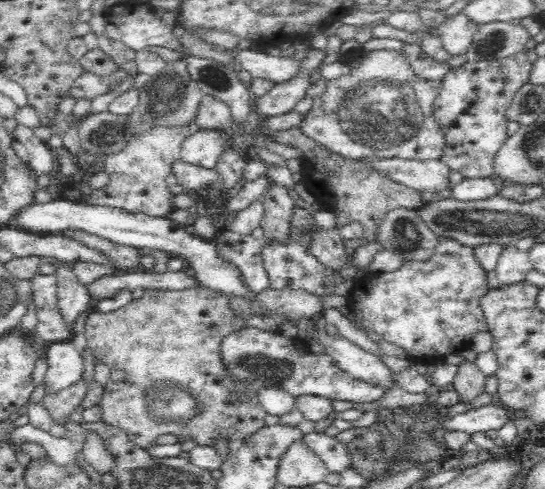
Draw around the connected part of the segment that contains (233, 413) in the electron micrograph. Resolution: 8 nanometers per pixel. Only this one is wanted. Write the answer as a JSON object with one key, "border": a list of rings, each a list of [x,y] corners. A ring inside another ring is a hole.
{"border":[[[198,283],[194,287],[183,288],[182,291],[148,289],[141,299],[133,300],[132,303],[121,309],[116,309],[116,311],[112,311],[111,313],[90,313],[86,319],[83,331],[87,340],[87,347],[91,349],[95,362],[105,363],[110,368],[110,379],[104,387],[104,392],[98,404],[103,422],[119,427],[130,438],[130,441],[133,441],[142,449],[150,447],[152,443],[156,443],[156,439],[160,435],[166,435],[166,433],[175,434],[179,437],[188,436],[187,439],[192,439],[196,444],[210,446],[216,441],[234,442],[248,439],[253,433],[262,429],[265,426],[264,417],[267,415],[266,410],[260,405],[258,397],[246,397],[242,401],[231,401],[231,395],[236,391],[236,383],[232,382],[224,374],[223,363],[219,355],[223,336],[248,327],[246,321],[234,316],[229,299],[228,296],[214,291],[213,288],[204,287]]]}

